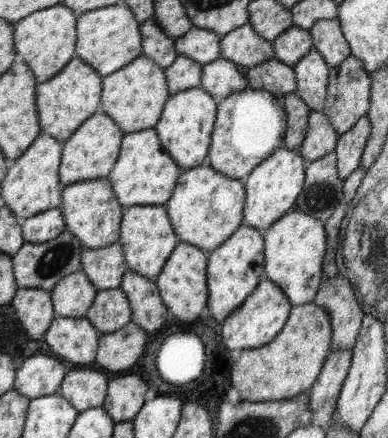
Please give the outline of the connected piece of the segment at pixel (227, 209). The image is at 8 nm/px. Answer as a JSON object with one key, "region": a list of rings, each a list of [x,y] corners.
{"region":[[[196,167],[182,170],[179,174],[173,193],[165,202],[164,207],[169,214],[170,224],[176,236],[182,242],[200,248],[205,254],[218,249],[230,235],[243,224],[243,210],[245,206],[245,186],[235,178],[228,178],[213,168]]]}

